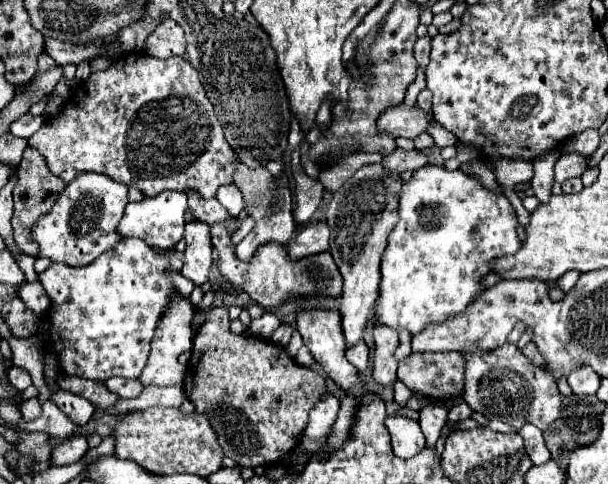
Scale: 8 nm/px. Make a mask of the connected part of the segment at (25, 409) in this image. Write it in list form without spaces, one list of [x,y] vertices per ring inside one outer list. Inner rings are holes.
[[[37,397],[25,400],[20,406],[22,418],[31,422],[39,418],[42,414],[42,404]]]

